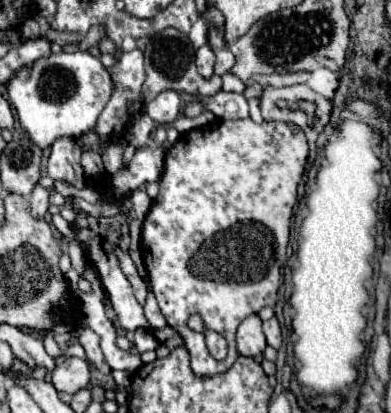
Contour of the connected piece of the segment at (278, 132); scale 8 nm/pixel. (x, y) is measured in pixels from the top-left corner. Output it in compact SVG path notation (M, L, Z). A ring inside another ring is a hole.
M219 119L211 125L191 129L179 135L177 143L167 151L165 171L159 179L161 191L157 199L153 199L143 221L139 249L161 313L167 323L183 335L195 375L217 375L227 371L239 355L235 347L239 323L247 315L259 313L265 305L275 305L281 265L285 263L285 249L289 243L291 215L297 203L297 187L305 173L303 167L307 155L309 145L299 127L293 127L293 123L255 123L253 119ZM195 313L203 319L205 329L213 329L227 339L229 353L225 361L215 361L207 351L203 333L187 327L189 317Z

